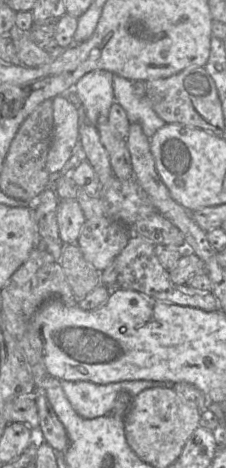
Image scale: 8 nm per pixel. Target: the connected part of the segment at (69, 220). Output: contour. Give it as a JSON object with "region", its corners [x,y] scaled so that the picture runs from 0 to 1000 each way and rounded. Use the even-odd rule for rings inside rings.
{"region":[[[265,427],[252,440],[261,509],[283,521],[336,521],[381,472],[367,449],[332,427]]]}

